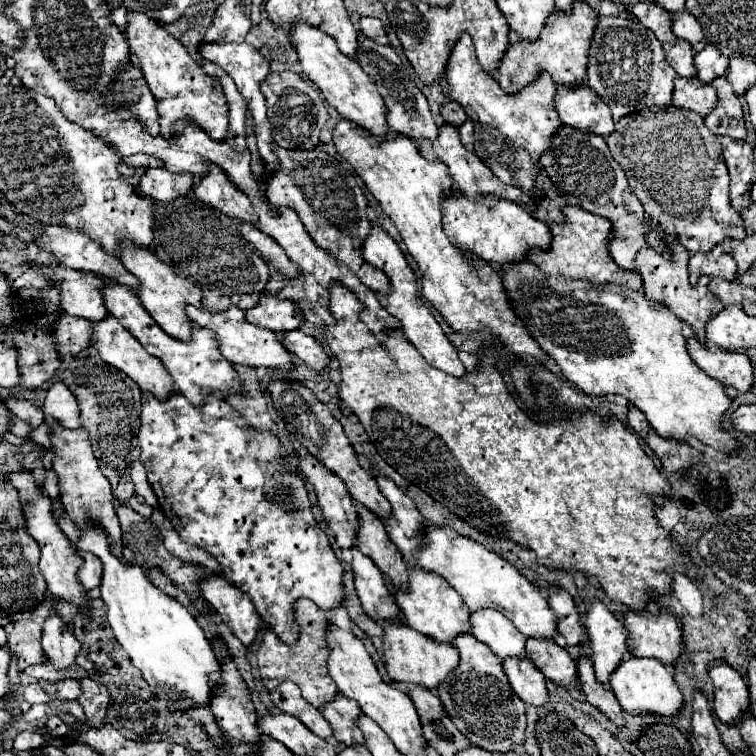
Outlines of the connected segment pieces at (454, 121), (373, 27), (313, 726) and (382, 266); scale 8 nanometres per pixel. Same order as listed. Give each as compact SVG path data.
M446 101L440 109L440 115L444 119L444 123L460 127L460 123L464 123L468 119L468 115L464 115L464 109L456 103L456 101Z
M360 17L358 19L358 31L364 33L368 39L380 43L380 45L388 45L388 37L386 37L386 31L384 31L384 25L380 19Z
M292 681L280 683L274 691L270 691L270 699L280 711L300 719L314 735L318 735L322 739L328 739L332 735L330 723L322 717L322 713L316 707L312 707L300 695L300 689L298 689L296 683L292 683Z
M378 225L372 227L372 233L368 235L366 243L364 243L364 259L374 265L376 269L384 271L392 283L392 291L388 295L384 293L378 293L378 301L380 305L384 305L384 309L396 317L400 323L402 323L402 331L404 331L404 337L422 353L422 357L436 369L442 369L446 371L448 375L452 377L464 377L466 375L466 369L462 365L462 361L458 359L458 353L454 349L454 345L448 341L448 337L444 335L442 327L438 325L438 321L434 319L434 315L430 313L430 309L426 307L422 295L420 295L420 285L418 285L418 279L412 271L412 267L408 265L402 249L398 247L398 243L386 233L382 231Z

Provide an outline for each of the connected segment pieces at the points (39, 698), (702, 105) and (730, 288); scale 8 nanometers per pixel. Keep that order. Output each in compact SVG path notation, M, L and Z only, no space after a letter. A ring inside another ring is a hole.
M35 683L26 687L24 699L30 701L30 703L52 703L56 697L50 695L48 691L44 691L42 687L38 687Z
M678 77L674 83L672 105L676 105L678 109L688 109L706 117L718 105L716 99L716 89L712 85L700 83L698 79Z
M712 279L710 285L708 285L708 289L716 297L720 297L720 301L724 305L740 305L746 299L746 287L740 285L740 283L736 283L736 281L728 283L726 279Z

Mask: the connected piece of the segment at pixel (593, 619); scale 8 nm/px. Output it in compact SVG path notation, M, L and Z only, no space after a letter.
M598 599L590 601L586 613L586 631L590 635L590 647L594 651L592 663L596 669L596 679L610 687L610 675L616 667L630 657L628 653L628 631L616 615L612 615Z

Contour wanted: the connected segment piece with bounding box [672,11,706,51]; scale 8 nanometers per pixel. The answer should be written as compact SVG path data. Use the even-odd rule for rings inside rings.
M682 11L680 15L672 15L672 21L674 21L674 35L678 39L688 41L696 51L704 49L706 43L704 43L702 27L692 15L688 15L688 11Z

